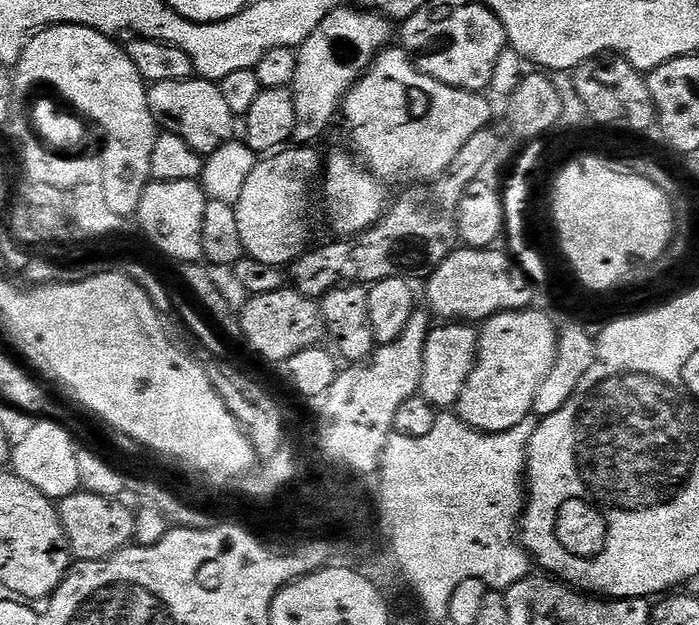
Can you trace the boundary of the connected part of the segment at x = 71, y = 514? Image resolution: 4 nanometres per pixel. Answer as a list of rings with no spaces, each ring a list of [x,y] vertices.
[[[83,490],[70,494],[58,501],[58,511],[64,537],[68,539],[68,551],[76,560],[101,560],[114,555],[118,550],[129,547],[135,534],[136,512],[124,505],[125,501],[111,496],[99,496]]]

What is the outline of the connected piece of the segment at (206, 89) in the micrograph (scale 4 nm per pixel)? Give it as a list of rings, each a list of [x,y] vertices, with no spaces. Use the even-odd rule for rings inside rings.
[[[193,78],[182,82],[158,82],[148,88],[148,105],[150,114],[156,119],[157,125],[163,131],[178,134],[182,142],[190,145],[194,151],[207,154],[218,150],[233,139],[232,131],[238,128],[238,117],[230,110],[230,105],[222,99],[222,90],[219,83],[207,78]]]

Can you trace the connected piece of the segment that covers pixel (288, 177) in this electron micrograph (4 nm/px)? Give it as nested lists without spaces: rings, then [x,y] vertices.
[[[288,146],[257,159],[254,170],[250,170],[234,207],[238,234],[242,234],[242,246],[251,259],[280,268],[291,265],[309,247],[308,191],[322,172],[322,156],[320,160],[316,150],[312,146]]]

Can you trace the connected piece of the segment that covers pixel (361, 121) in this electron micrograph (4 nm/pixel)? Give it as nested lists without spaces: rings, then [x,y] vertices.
[[[389,46],[377,56],[376,61],[364,71],[359,82],[348,91],[342,105],[342,120],[344,116],[348,123],[348,136],[352,139],[353,148],[351,151],[358,157],[359,163],[377,181],[385,185],[404,186],[412,181],[432,182],[442,175],[450,162],[454,162],[458,150],[462,150],[462,146],[466,146],[466,142],[470,142],[470,138],[474,138],[478,130],[493,123],[491,102],[493,103],[487,95],[446,86],[422,74],[413,57],[403,47]]]

